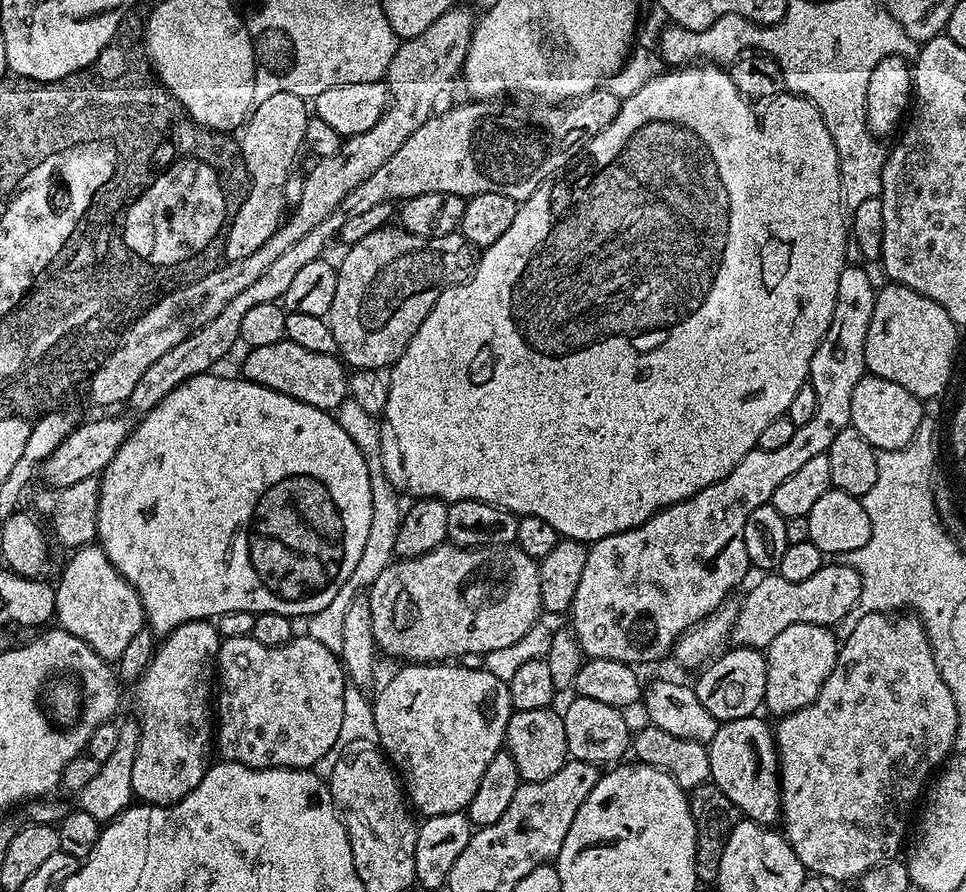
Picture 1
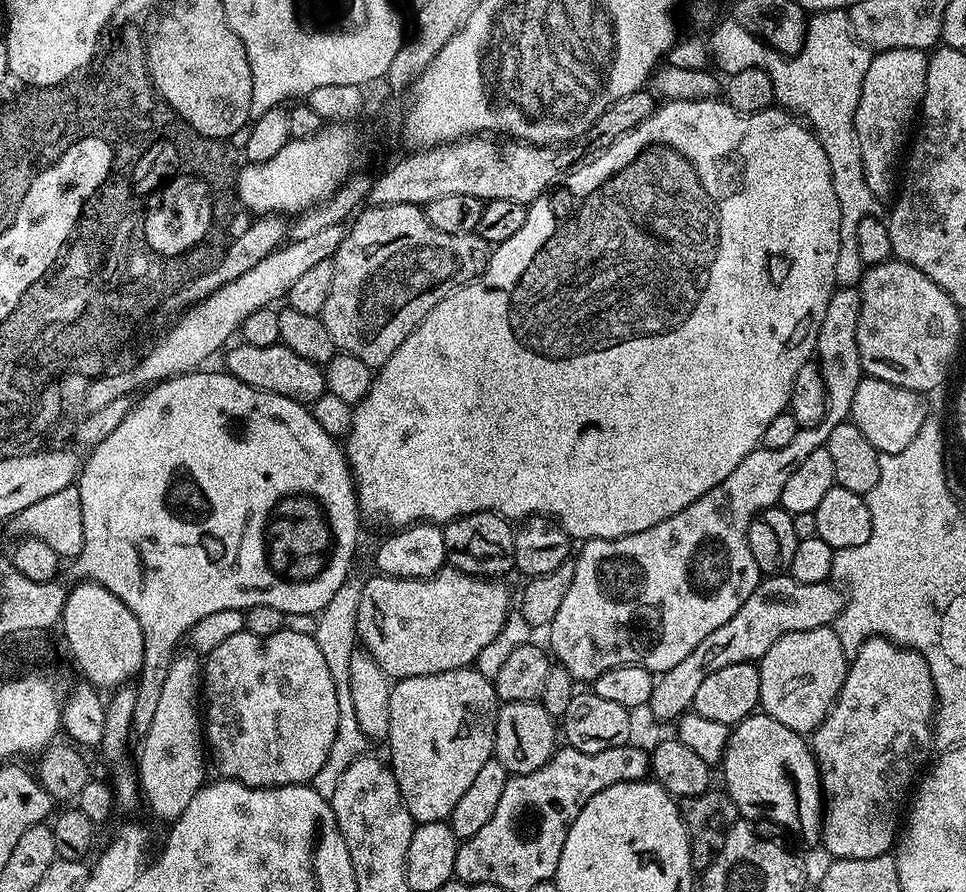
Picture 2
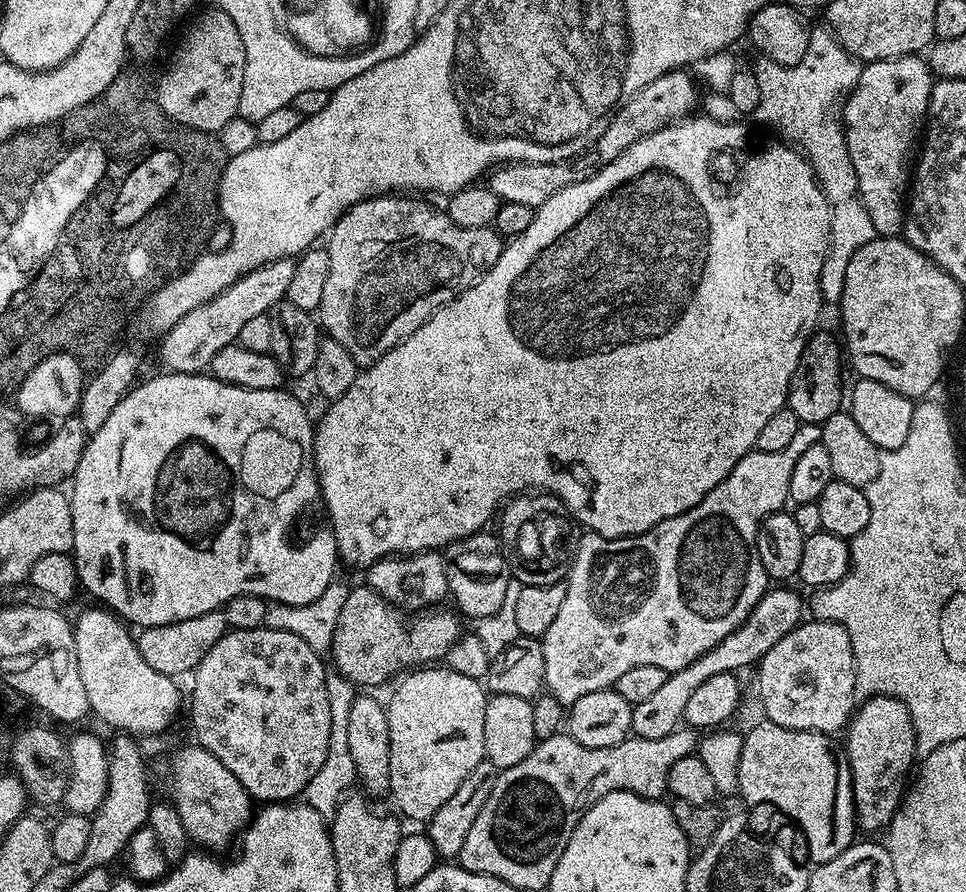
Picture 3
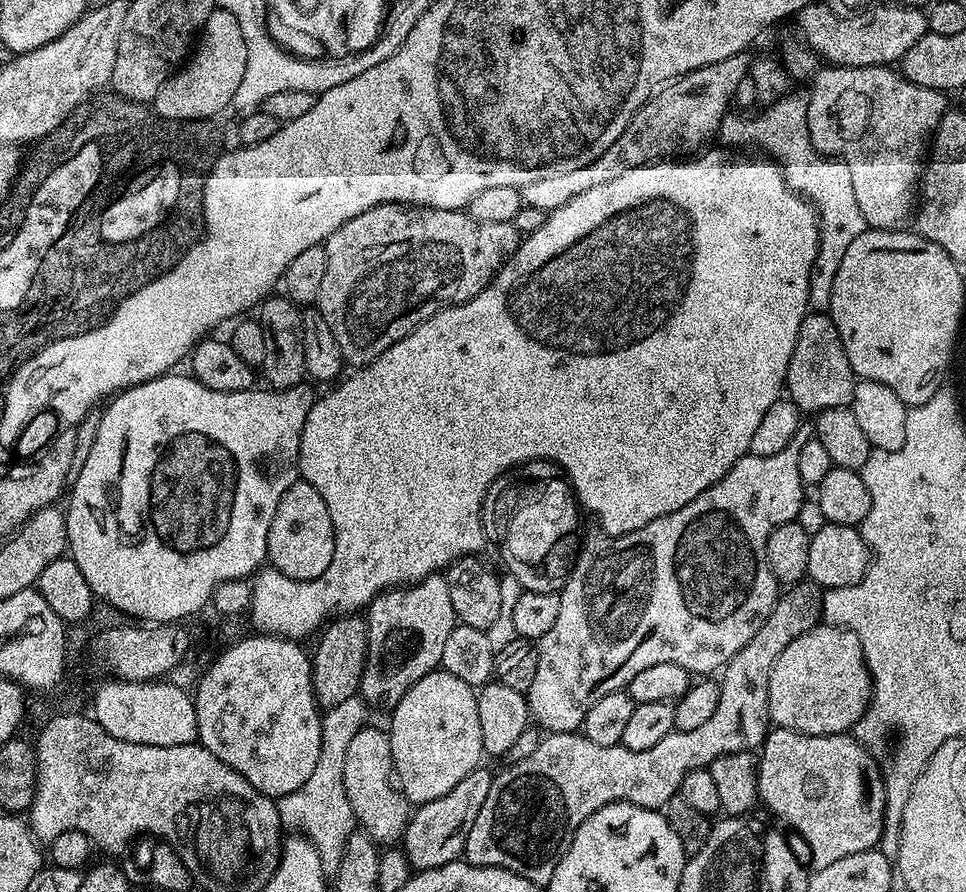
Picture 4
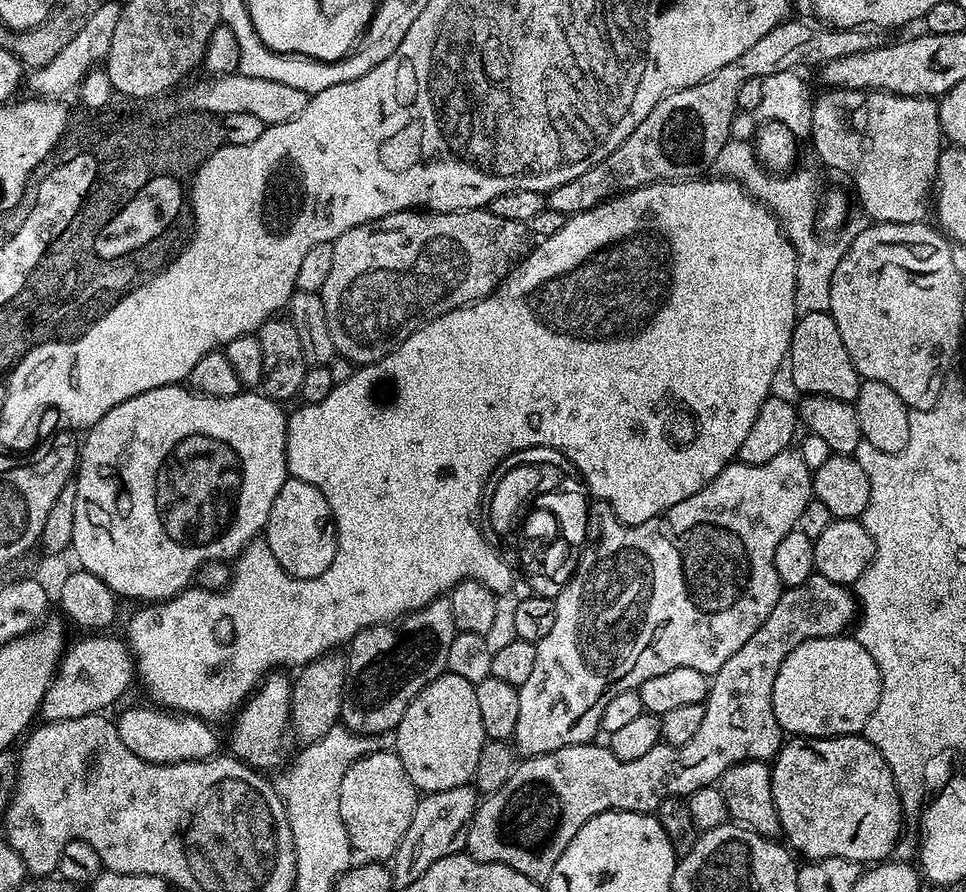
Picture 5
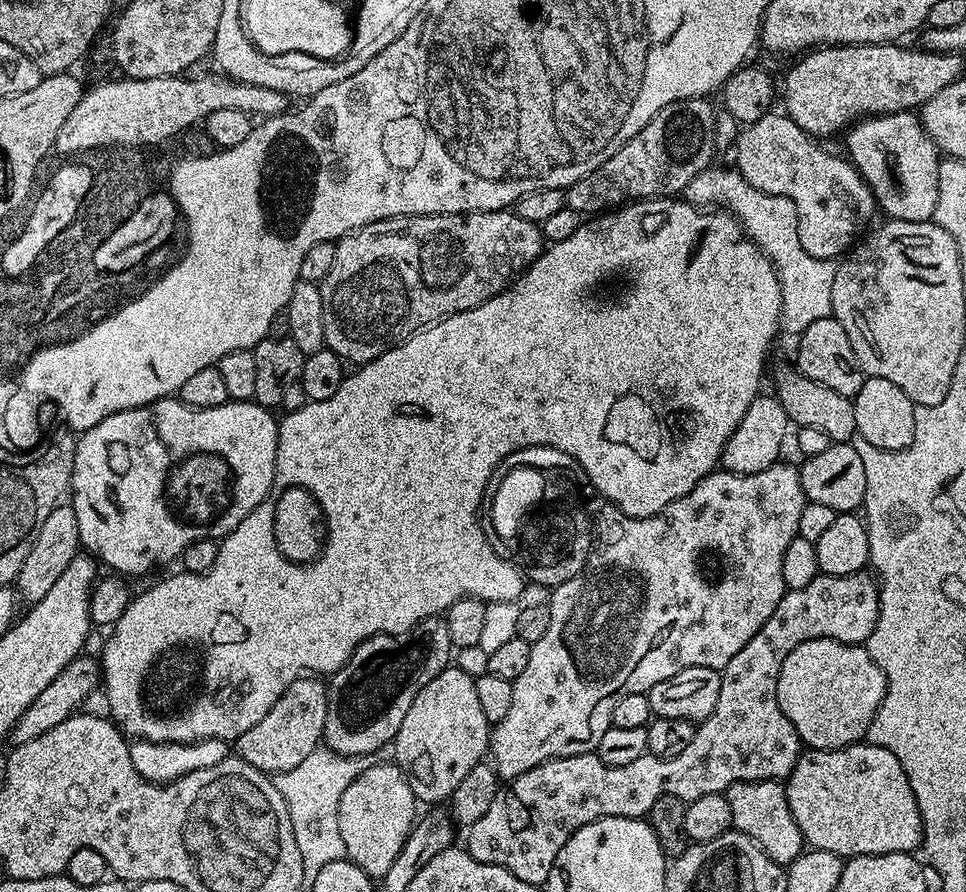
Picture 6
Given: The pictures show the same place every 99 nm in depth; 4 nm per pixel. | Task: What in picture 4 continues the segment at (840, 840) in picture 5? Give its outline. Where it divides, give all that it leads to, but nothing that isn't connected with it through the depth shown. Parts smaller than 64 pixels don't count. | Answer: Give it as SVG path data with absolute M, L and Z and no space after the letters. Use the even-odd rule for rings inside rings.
M773 727L758 749L756 777L760 800L780 820L785 820L804 839L812 855L813 869L830 866L846 854L876 848L884 829L886 794L881 769L876 769L872 756L852 734L839 736L811 736L794 730Z

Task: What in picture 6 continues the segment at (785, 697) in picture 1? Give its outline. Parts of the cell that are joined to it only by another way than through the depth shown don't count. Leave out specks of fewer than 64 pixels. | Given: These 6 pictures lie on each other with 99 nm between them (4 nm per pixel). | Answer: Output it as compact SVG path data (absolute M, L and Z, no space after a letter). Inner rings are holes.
M818 638L802 642L802 646L794 646L794 650L786 654L782 662L782 670L778 674L776 701L782 714L790 718L794 730L800 736L801 745L834 750L859 744L867 737L868 727L882 702L885 690L884 672L876 665L874 658L870 658L867 647L847 644L841 640Z

